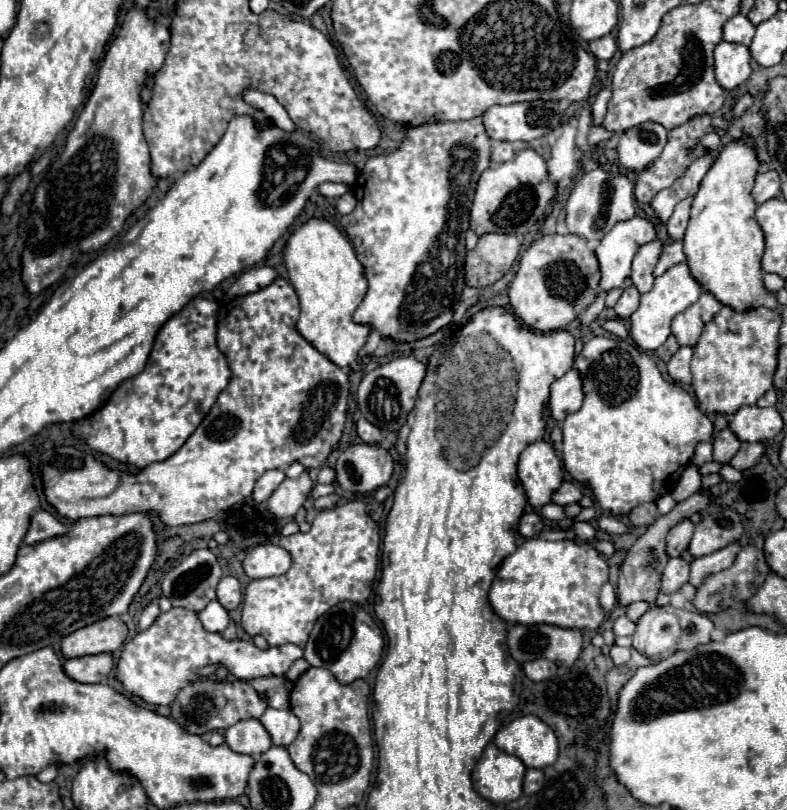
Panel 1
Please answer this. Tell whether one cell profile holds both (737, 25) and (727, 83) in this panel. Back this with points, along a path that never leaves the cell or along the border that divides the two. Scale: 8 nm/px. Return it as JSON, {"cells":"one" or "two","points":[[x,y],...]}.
{"cells":"two","points":[[723,41],[731,42],[734,44],[743,44],[744,46],[749,47]]}

